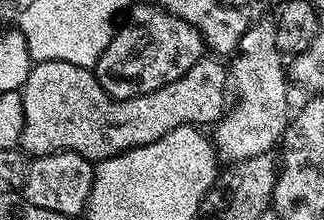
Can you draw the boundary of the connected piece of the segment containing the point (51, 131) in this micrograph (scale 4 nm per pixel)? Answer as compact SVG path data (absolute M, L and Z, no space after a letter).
M202 58L177 81L154 92L131 97L129 100L115 100L109 97L94 73L83 66L75 66L71 62L58 60L43 60L34 63L24 88L20 89L25 117L19 147L22 152L33 158L46 156L52 152L74 152L90 162L100 162L117 156L120 152L142 148L144 144L155 142L163 138L163 134L184 124L216 125L217 121L226 115L225 91L228 93L231 88L230 73L226 65L224 68L220 63L224 64L217 58Z

